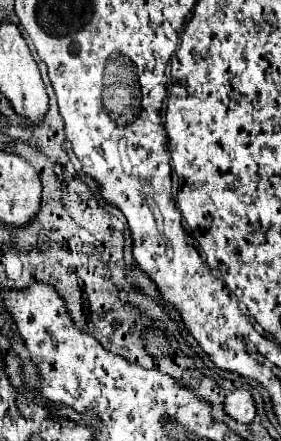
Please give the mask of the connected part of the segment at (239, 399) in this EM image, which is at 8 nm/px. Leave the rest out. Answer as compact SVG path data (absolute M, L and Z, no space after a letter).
M234 390L224 400L224 412L240 424L250 424L256 416L256 406L248 390Z

